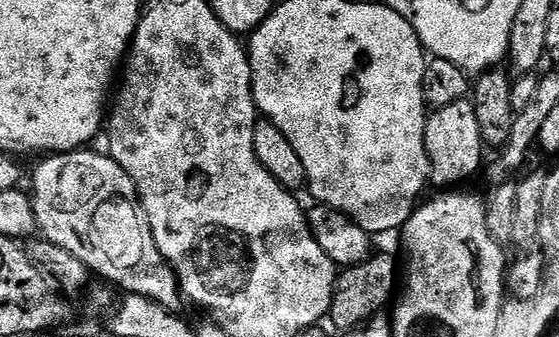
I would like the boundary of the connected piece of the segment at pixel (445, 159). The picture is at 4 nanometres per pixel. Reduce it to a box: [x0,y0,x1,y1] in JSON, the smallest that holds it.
[426,100,484,187]

